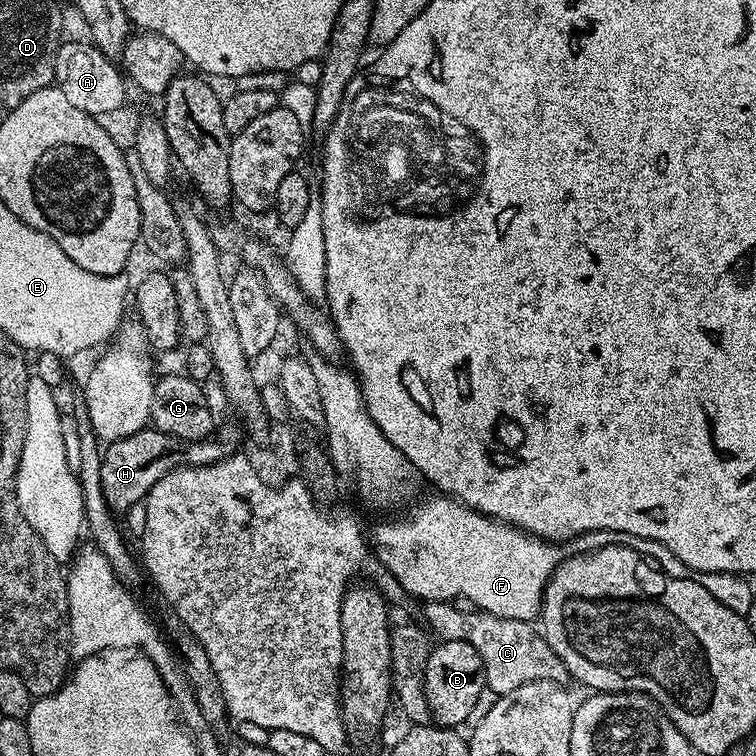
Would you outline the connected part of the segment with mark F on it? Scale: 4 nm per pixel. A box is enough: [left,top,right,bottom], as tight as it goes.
[372,494,562,621]

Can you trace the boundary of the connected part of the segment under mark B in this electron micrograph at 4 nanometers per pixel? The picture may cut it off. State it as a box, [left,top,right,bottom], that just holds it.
[424,640,486,729]

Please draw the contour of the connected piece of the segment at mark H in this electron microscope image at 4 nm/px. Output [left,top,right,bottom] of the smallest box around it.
[100,423,241,513]

